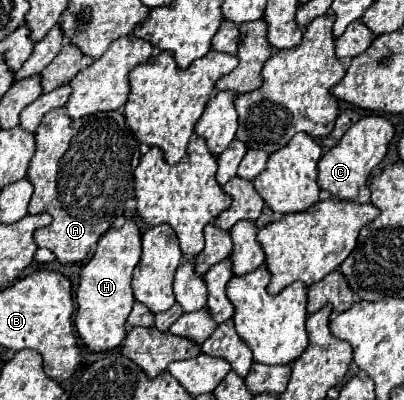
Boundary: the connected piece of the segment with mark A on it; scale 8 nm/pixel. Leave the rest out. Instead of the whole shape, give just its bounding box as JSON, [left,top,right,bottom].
[27,108,139,264]

